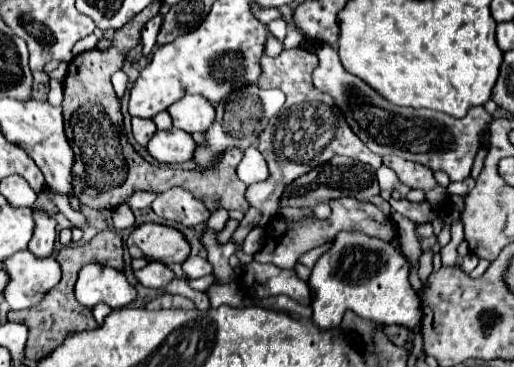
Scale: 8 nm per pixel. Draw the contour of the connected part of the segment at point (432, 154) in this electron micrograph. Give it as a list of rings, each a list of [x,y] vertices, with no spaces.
[[[322,44],[318,46],[316,54],[320,58],[320,64],[312,74],[314,86],[330,94],[338,102],[354,134],[358,134],[358,138],[374,154],[378,156],[400,154],[406,160],[428,166],[430,170],[444,170],[452,182],[470,176],[472,160],[480,150],[480,138],[492,120],[492,116],[482,106],[470,108],[468,114],[460,120],[434,110],[414,110],[414,108],[394,106],[388,100],[384,100],[378,92],[374,92],[370,86],[366,86],[366,82],[348,74],[336,50]]]

